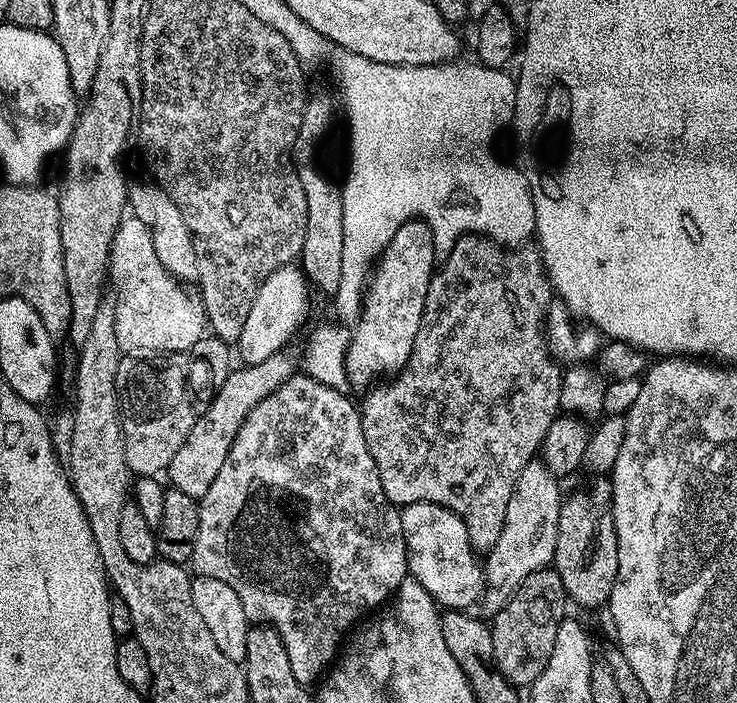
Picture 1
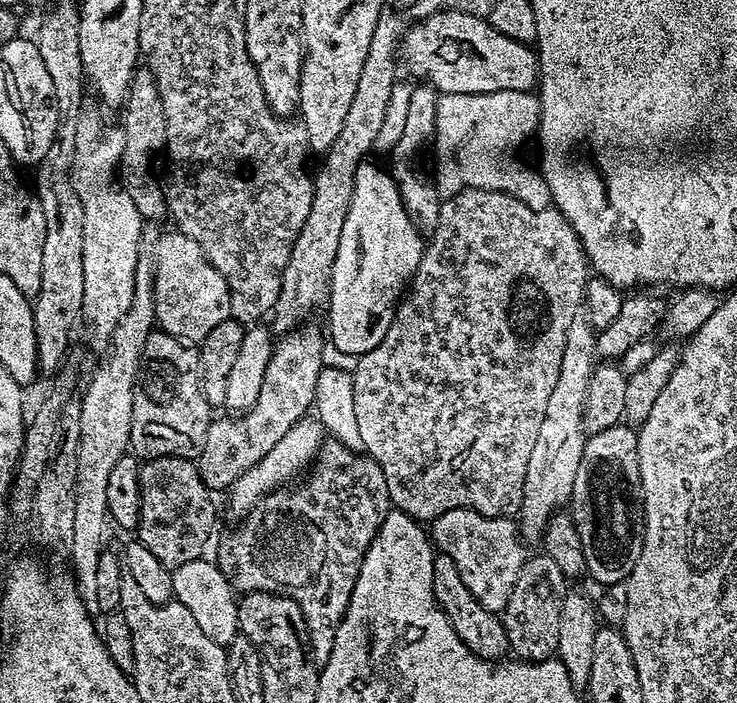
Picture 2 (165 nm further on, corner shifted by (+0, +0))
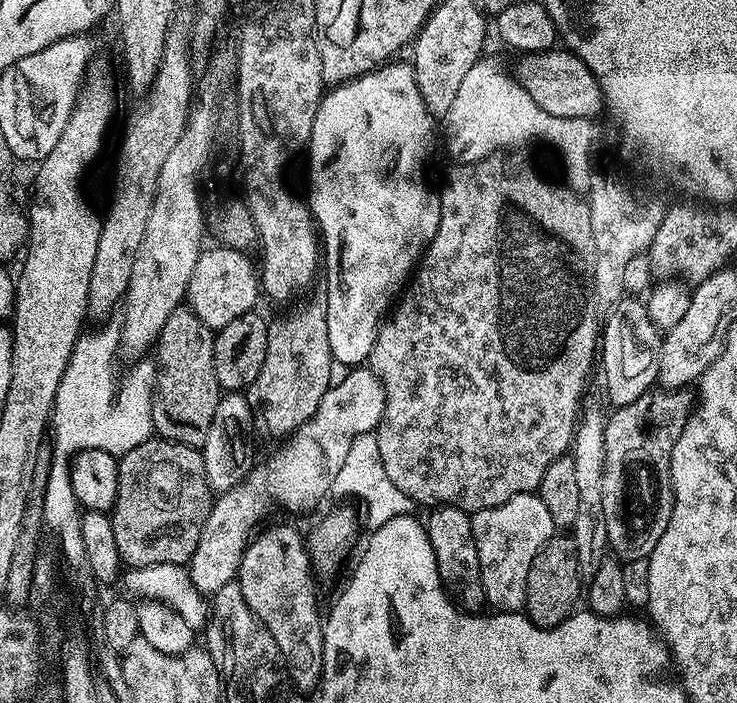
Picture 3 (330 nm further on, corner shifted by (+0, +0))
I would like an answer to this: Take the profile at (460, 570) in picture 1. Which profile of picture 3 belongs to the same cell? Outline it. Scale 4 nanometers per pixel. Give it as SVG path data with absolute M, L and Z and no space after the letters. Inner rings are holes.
M523 492L502 506L471 513L474 546L478 552L484 598L498 612L521 611L526 602L526 578L542 546L557 531L539 494Z

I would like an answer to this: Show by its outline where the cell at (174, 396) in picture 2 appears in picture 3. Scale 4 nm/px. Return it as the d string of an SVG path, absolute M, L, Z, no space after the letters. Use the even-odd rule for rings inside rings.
M187 306L176 308L174 314L166 318L166 326L162 326L160 336L154 343L156 378L152 391L152 426L157 437L172 440L174 443L188 444L197 449L206 442L210 422L214 422L214 414L218 410L218 402L222 395L212 365L213 335L213 329L207 328Z

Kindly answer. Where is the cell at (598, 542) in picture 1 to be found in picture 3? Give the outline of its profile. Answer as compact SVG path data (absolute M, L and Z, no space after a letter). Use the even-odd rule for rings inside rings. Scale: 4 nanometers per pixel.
M650 390L642 398L630 402L626 406L616 408L615 411L607 417L604 425L604 465L602 466L602 514L606 516L606 534L608 535L608 547L611 555L620 562L630 560L647 560L648 555L658 546L658 538L666 534L666 526L670 522L672 513L672 475L670 474L670 454L674 450L674 442L682 434L682 430L688 417L694 408L694 396L688 390Z

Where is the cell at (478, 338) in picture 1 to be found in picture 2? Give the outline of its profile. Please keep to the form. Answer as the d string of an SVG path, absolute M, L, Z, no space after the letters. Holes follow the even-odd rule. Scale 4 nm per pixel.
M477 188L462 190L441 203L438 226L430 233L424 256L406 295L399 301L396 317L390 322L390 330L386 330L386 338L382 338L374 350L359 357L355 361L356 368L351 369L354 415L358 421L358 434L362 434L363 451L378 462L386 478L388 499L399 511L421 522L431 522L446 510L455 508L472 508L484 516L505 518L519 513L530 450L534 450L534 442L538 442L538 430L542 427L542 418L546 418L550 393L554 391L554 382L558 382L558 370L562 370L566 334L570 331L570 322L581 315L589 279L588 255L574 226L570 226L568 219L556 207L534 210L517 196Z

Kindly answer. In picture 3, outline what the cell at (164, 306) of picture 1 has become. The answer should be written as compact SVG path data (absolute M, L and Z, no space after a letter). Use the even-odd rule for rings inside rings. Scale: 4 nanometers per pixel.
M215 246L201 251L198 262L194 266L194 274L190 274L188 283L187 307L192 309L202 323L213 330L220 329L228 322L240 318L257 307L256 299L261 299L262 289L258 279L258 268L247 260L245 253L238 248Z

